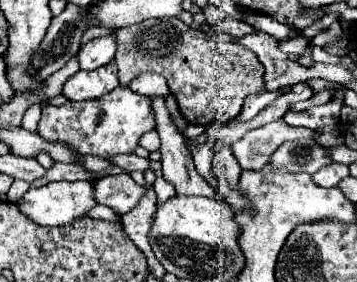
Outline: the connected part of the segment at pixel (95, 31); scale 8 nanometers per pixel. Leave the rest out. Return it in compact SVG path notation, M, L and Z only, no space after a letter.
M93 26L86 30L86 33L82 36L81 46L87 43L88 41L97 38L112 34L113 31L109 28L103 26Z

